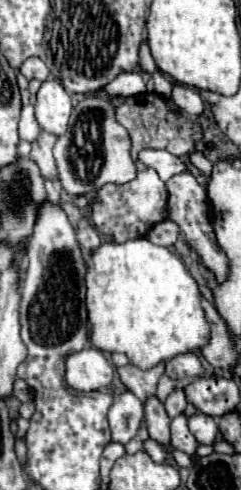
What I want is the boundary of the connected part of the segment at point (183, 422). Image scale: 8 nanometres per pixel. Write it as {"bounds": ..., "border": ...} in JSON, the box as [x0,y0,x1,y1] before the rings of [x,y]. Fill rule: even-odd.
{"bounds":[171,415,197,457],"border":[[[179,415],[171,421],[171,445],[183,453],[187,453],[189,457],[193,457],[193,451],[197,449],[197,441],[193,439],[189,427],[187,427],[187,417]]]}

